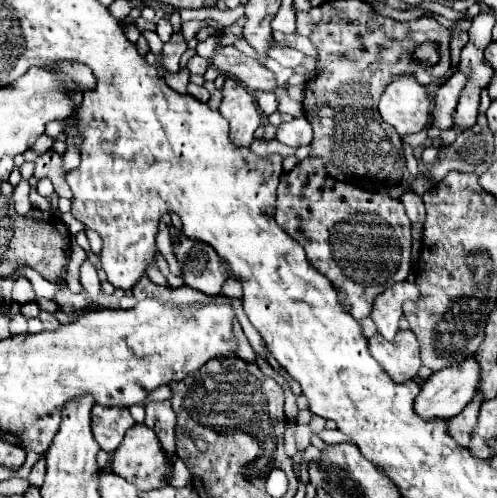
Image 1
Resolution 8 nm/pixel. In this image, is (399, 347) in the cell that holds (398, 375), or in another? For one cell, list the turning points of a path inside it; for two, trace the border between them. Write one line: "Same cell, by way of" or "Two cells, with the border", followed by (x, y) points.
Same cell, by way of (402, 361)

